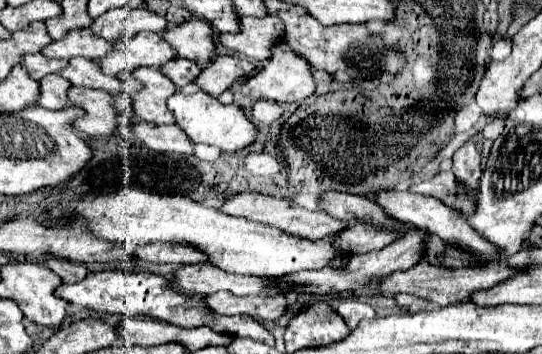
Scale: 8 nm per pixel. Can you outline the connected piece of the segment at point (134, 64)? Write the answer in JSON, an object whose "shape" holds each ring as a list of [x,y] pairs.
{"shape":[[[138,33],[136,37],[120,37],[114,53],[108,53],[98,65],[102,65],[104,73],[118,75],[122,71],[132,73],[138,67],[162,67],[174,57],[176,51],[160,35]]]}

